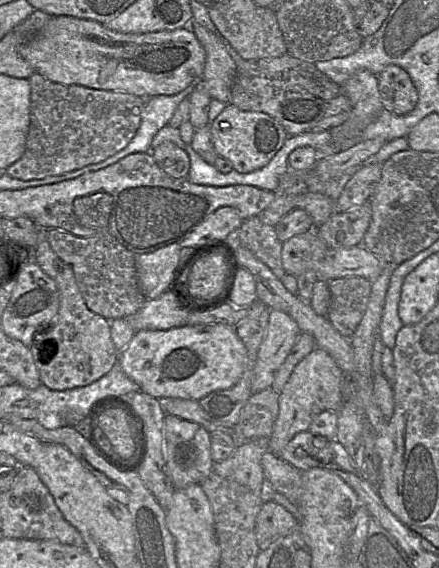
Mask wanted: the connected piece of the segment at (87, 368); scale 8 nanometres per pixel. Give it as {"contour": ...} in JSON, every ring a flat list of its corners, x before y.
{"contour":[[38,228,38,242,31,257,55,281,59,290,59,310,53,324,34,335,29,349,41,382,51,390,64,391,89,385,108,373,118,361,118,351,111,338,111,321,87,307,72,267,52,250,47,230]]}

